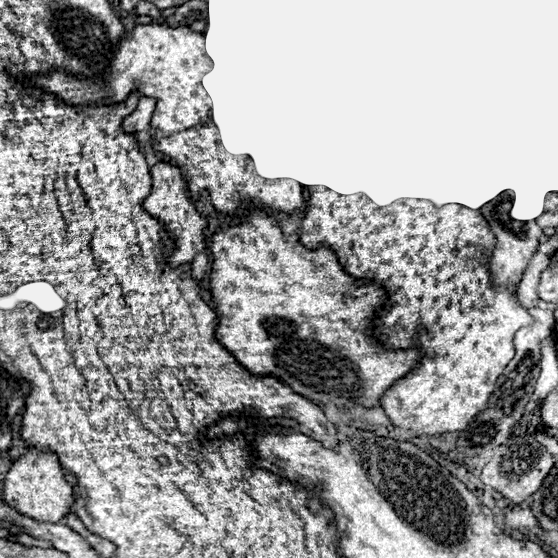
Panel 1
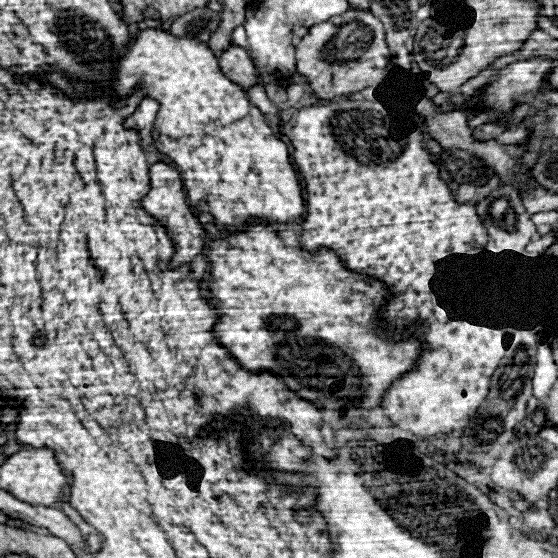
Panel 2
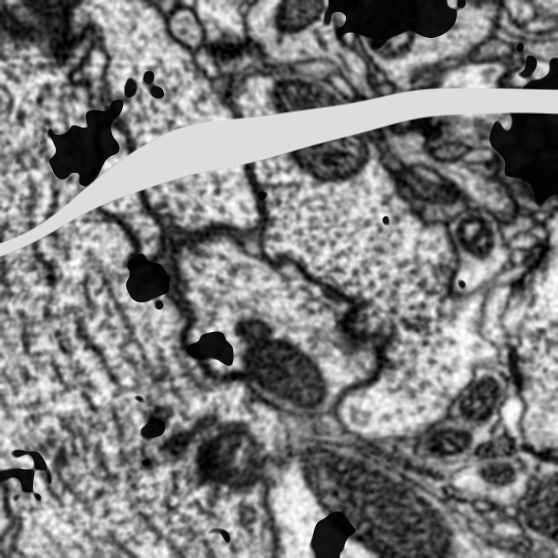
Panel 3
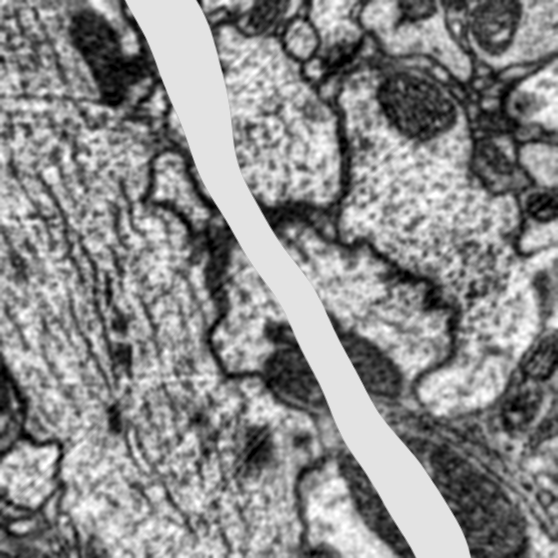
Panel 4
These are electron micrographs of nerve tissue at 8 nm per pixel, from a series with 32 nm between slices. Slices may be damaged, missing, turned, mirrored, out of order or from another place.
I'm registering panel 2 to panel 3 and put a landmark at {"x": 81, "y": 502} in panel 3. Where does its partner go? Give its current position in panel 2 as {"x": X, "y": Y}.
{"x": 133, "y": 465}

